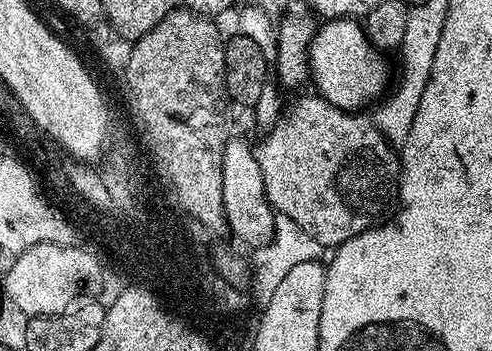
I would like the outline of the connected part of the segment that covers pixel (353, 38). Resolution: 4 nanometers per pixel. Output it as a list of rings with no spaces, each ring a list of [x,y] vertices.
[[[332,18],[315,31],[309,55],[309,78],[319,89],[316,90],[318,97],[342,110],[359,112],[366,102],[382,99],[388,89],[387,66],[379,57],[380,51],[356,19]]]

